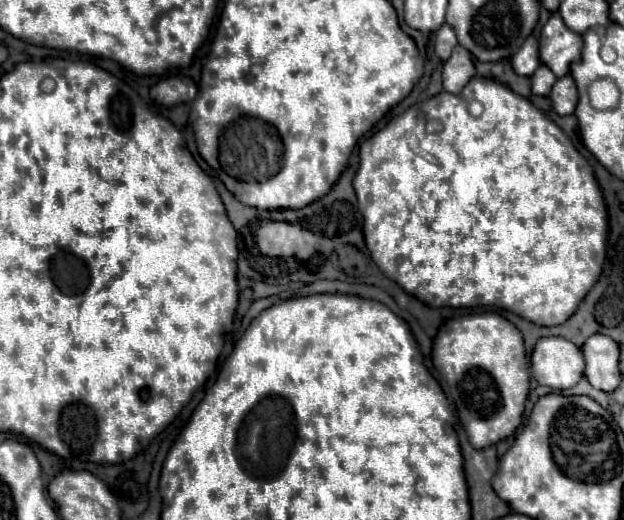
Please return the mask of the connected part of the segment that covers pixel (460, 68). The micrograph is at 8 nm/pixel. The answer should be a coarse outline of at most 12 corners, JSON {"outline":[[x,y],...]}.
{"outline":[[457,45],[443,63],[443,89],[459,95],[475,75],[469,51]]}

